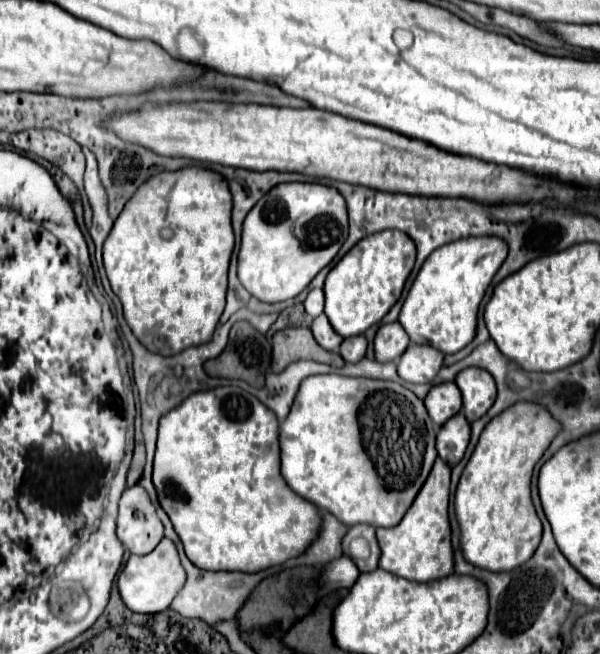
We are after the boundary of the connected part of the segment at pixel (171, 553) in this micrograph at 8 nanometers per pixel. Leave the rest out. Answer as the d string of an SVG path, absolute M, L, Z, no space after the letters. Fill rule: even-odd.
M164 538L150 554L142 554L142 556L132 554L130 556L122 574L118 576L118 590L122 594L124 604L132 612L156 614L156 612L162 612L162 610L170 608L172 600L182 590L184 582L186 582L186 572L182 568L178 550L176 550L176 546L170 538Z

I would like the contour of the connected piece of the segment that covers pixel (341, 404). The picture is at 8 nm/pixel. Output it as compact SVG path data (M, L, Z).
M324 374L324 376L308 376L300 384L300 392L296 396L296 402L288 414L288 418L280 426L280 450L282 450L282 476L288 482L288 486L300 494L302 498L310 500L322 510L332 512L340 522L346 526L354 524L370 524L374 528L390 528L396 526L406 510L412 506L418 490L422 488L424 480L428 478L428 472L436 460L436 448L434 448L434 434L428 432L424 438L412 442L408 452L408 462L404 466L404 476L398 476L396 484L386 484L376 468L374 462L368 458L360 444L360 426L358 426L358 408L360 404L374 392L390 388L390 382L384 380L370 380L370 378L348 378L348 376L338 376L338 374Z

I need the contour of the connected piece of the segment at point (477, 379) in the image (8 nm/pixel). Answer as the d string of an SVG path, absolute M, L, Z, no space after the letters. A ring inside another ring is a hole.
M464 368L456 376L456 384L462 392L462 414L470 422L482 418L496 400L494 378L482 368Z

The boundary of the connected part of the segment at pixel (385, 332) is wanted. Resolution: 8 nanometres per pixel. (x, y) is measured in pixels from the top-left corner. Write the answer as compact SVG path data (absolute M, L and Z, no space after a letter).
M392 322L392 324L382 324L376 332L374 338L374 352L376 352L376 360L378 362L392 362L398 360L404 350L408 348L410 340L408 334L404 332L400 322Z

